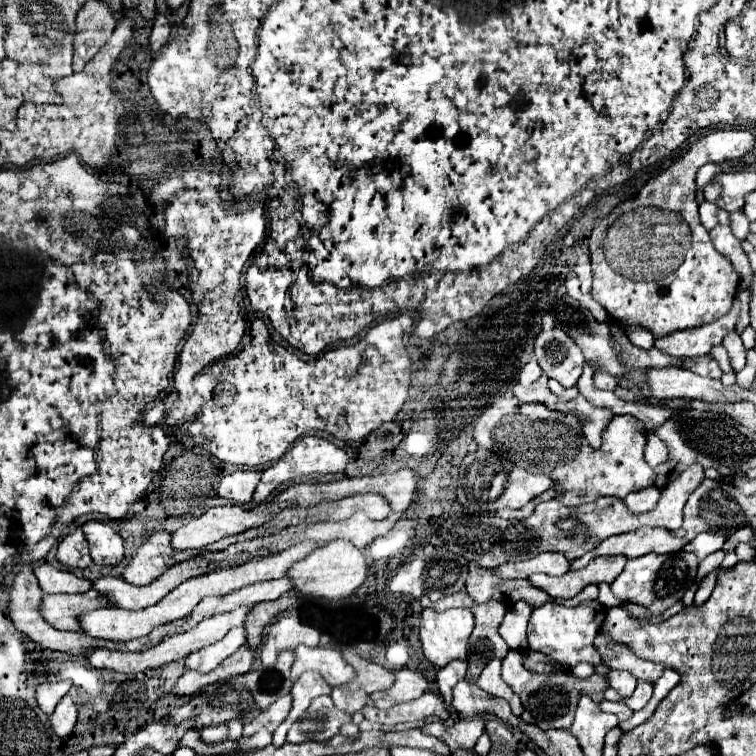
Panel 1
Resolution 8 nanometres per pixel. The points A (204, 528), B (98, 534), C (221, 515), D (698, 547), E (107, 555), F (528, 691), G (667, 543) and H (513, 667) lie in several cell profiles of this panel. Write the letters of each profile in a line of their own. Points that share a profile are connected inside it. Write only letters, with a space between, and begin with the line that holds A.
A C
B E
D
F H
G

